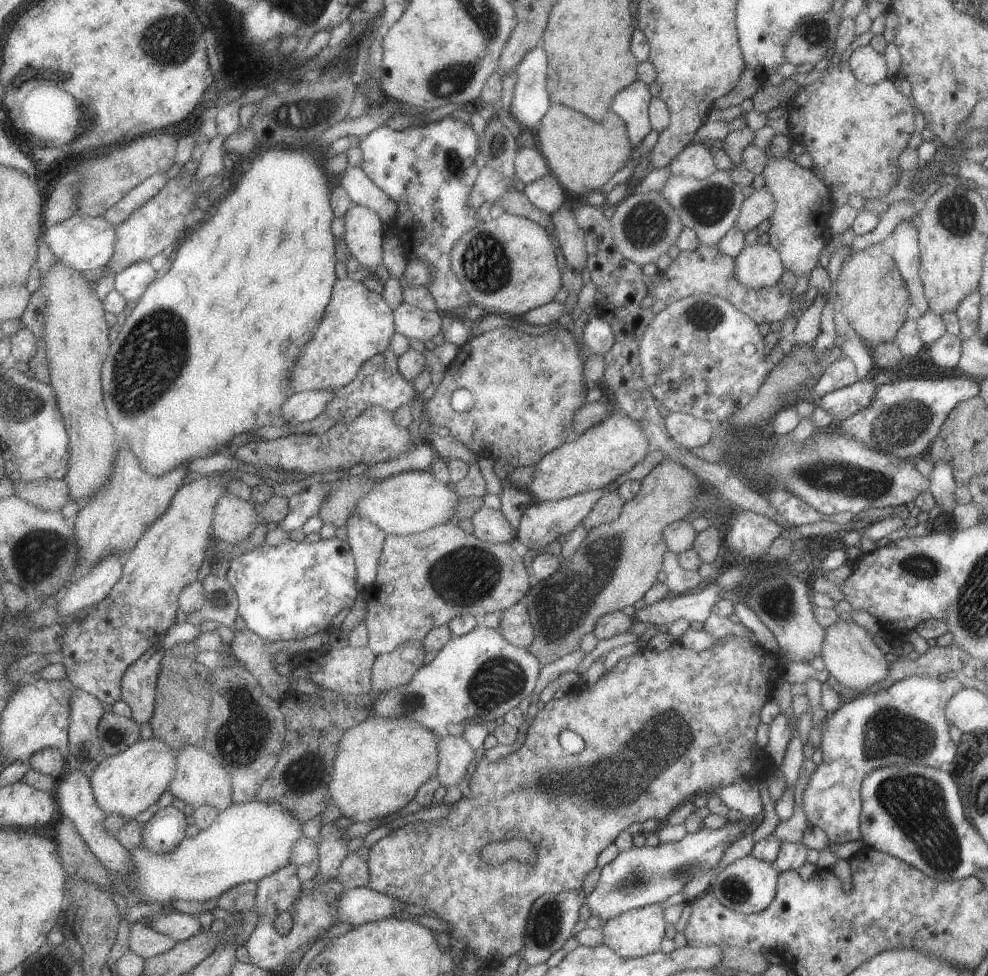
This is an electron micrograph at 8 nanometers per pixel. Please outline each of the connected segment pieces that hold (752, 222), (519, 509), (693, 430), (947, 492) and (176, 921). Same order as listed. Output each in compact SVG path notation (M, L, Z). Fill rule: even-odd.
M767 187L755 190L751 196L745 199L740 217L736 220L734 227L746 234L757 228L764 220L770 219L775 209L775 197Z
M509 478L502 480L502 509L514 524L514 530L520 532L526 511L536 503L534 494L525 488L518 488Z
M670 413L665 418L669 435L685 449L700 447L708 443L715 426L691 414Z
M938 461L929 476L930 493L935 502L943 508L943 514L952 514L957 504L954 502L957 483L954 479L953 469L947 461Z
M177 910L169 915L163 912L154 915L151 928L178 942L189 940L203 930L198 915L185 914Z

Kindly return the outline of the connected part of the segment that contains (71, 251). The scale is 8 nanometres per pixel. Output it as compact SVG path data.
M74 215L66 222L46 229L45 242L48 242L59 260L76 268L78 271L91 271L104 268L113 262L116 244L119 242L117 225L106 217Z

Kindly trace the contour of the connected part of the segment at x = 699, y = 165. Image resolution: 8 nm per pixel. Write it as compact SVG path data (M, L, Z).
M697 140L687 145L672 160L669 167L671 175L689 175L696 179L709 178L718 170L716 164L714 164L711 147Z

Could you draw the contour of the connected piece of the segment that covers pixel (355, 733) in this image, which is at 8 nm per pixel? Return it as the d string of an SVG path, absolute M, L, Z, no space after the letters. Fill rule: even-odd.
M375 715L361 726L352 728L339 743L330 784L331 800L345 817L356 823L390 817L416 800L424 784L439 775L440 756L439 734L409 717L392 719Z

